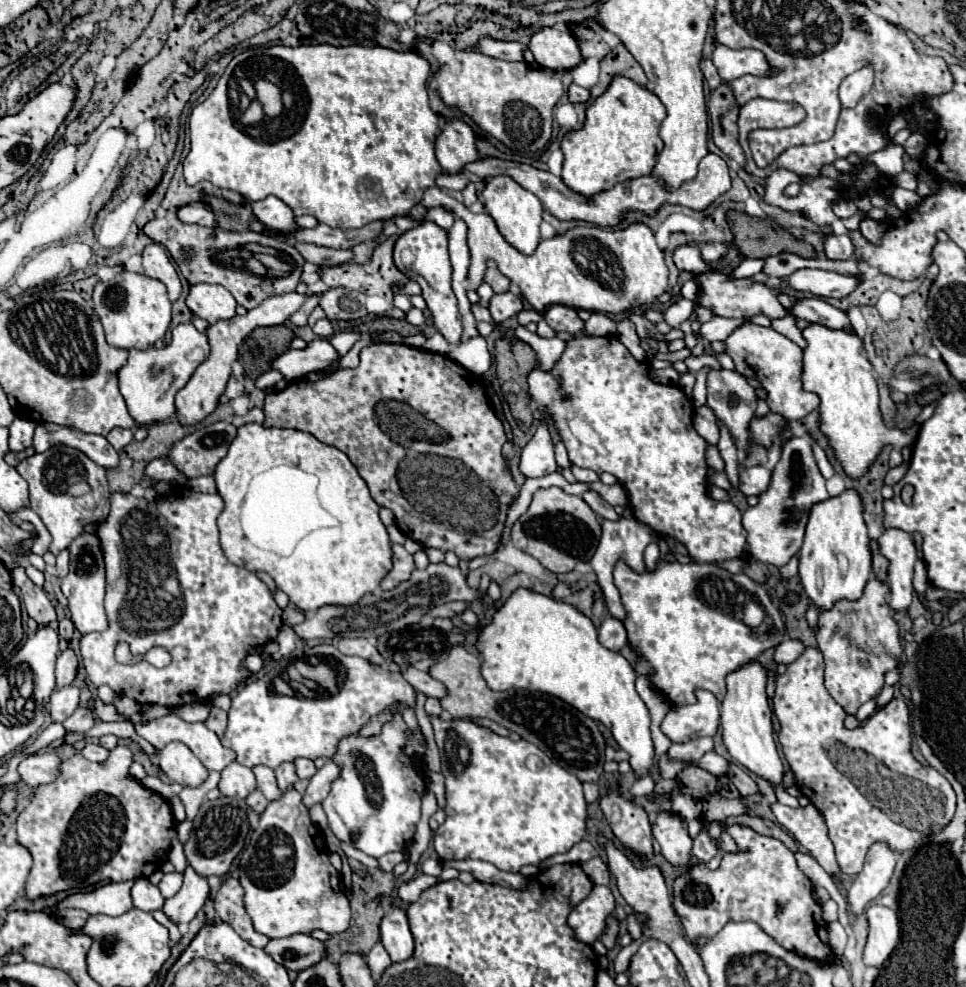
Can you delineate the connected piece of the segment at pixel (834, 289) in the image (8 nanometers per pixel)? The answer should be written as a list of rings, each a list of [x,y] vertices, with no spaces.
[[[798,270],[784,278],[786,288],[808,292],[818,298],[844,298],[858,286],[858,276],[844,276],[826,270]]]

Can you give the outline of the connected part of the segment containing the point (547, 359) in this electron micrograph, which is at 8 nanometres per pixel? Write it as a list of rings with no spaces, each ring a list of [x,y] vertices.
[[[524,326],[516,328],[514,330],[514,336],[526,344],[530,344],[534,348],[534,352],[538,354],[538,362],[540,362],[540,368],[544,372],[550,372],[554,368],[554,364],[560,360],[562,352],[566,350],[566,340],[562,338],[538,338],[536,334],[528,332]]]

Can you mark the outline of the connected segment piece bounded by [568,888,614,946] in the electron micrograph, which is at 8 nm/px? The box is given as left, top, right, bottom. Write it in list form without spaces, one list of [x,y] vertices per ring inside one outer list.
[[[606,888],[604,904],[588,904],[588,910],[576,910],[568,916],[568,926],[574,930],[576,940],[592,946],[594,940],[602,934],[606,926],[606,918],[614,912],[614,896]]]

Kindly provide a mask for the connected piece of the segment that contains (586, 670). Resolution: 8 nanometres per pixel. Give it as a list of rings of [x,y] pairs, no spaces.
[[[520,588],[494,614],[492,622],[482,628],[478,650],[484,658],[482,674],[492,690],[542,690],[596,718],[610,728],[618,746],[628,752],[634,778],[652,776],[654,792],[648,800],[672,800],[678,782],[674,778],[662,778],[660,768],[654,766],[650,714],[634,688],[636,672],[622,654],[606,650],[598,642],[590,618],[566,602],[556,602],[550,596]]]

